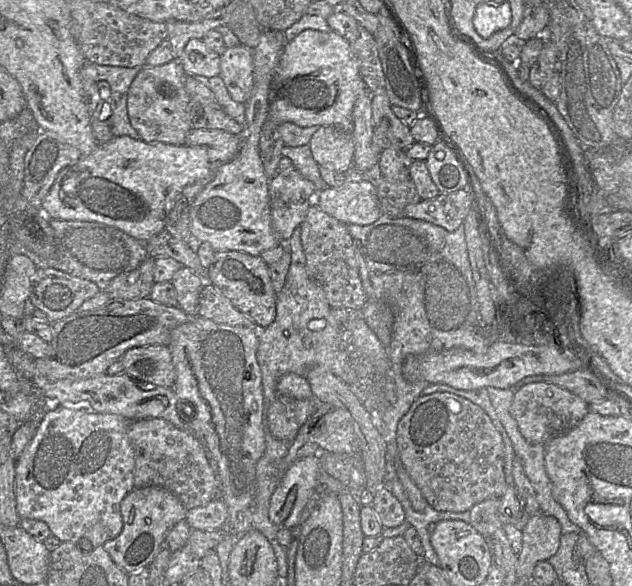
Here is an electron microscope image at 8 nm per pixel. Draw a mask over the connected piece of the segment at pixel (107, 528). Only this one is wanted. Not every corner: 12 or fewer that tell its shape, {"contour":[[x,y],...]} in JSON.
{"contour":[[47,410],[16,510],[91,551],[123,529],[135,458],[117,414]]}

